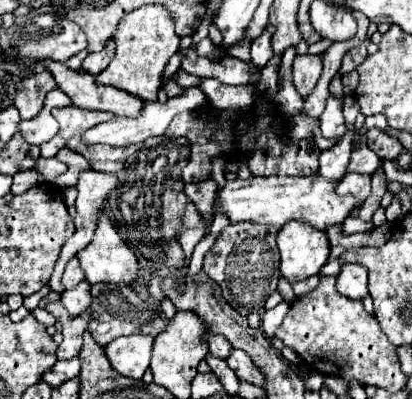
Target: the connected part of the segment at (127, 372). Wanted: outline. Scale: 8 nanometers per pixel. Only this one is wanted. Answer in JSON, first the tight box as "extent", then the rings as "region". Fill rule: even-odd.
{"extent":[104,334,154,380],"region":[[[134,334],[134,336],[122,336],[110,342],[104,352],[120,376],[142,380],[150,364],[152,344],[154,344],[152,336]]]}

